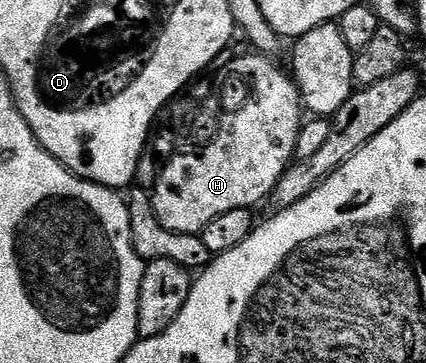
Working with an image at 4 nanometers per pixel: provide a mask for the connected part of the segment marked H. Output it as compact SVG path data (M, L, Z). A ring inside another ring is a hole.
M250 52L247 58L235 57L233 61L234 70L242 70L242 74L250 74L250 78L254 78L254 94L250 94L246 110L222 126L222 134L218 134L218 146L214 146L214 150L210 150L210 154L206 154L206 158L202 158L202 162L198 162L198 166L186 174L186 182L182 182L178 190L170 190L170 186L152 186L156 216L160 224L172 232L201 235L202 230L216 220L216 216L233 210L250 210L257 202L265 203L295 157L296 140L304 121L304 107L293 77L285 69L277 70L269 57L254 52Z

